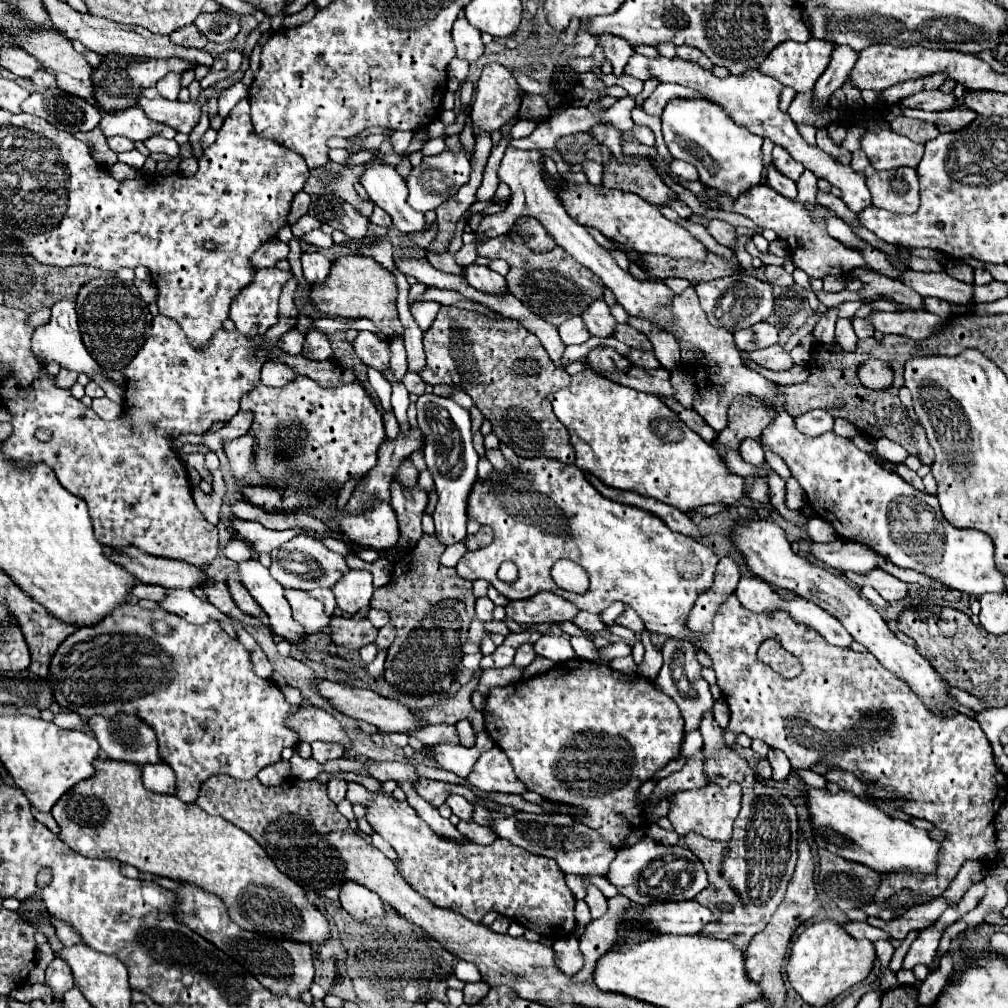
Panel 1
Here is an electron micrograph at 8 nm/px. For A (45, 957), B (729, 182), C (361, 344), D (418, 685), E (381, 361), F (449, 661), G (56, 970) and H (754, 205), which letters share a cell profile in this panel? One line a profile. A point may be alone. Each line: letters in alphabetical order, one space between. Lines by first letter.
A
B
C E
D F
G
H

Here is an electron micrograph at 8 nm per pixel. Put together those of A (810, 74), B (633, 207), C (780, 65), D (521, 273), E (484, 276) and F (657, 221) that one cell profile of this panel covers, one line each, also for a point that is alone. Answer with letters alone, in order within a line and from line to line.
A C
B F
D
E

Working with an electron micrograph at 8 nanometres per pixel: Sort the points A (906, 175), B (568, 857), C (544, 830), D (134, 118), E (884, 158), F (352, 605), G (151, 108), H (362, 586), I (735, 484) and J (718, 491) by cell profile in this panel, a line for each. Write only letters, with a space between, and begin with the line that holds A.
A
B C
D
E
F H
G
I J

